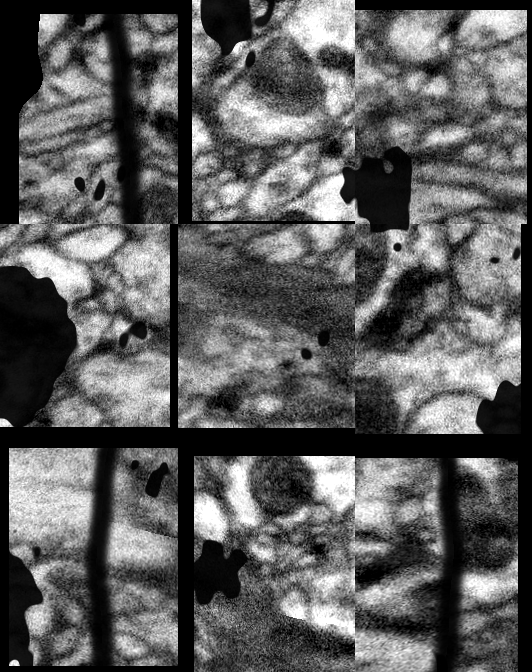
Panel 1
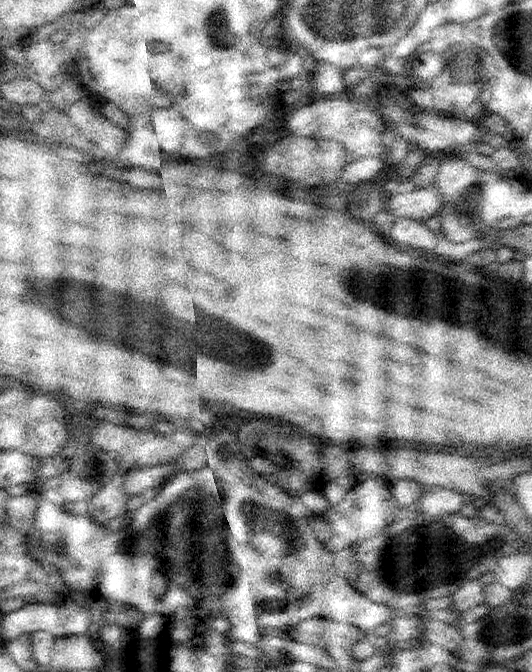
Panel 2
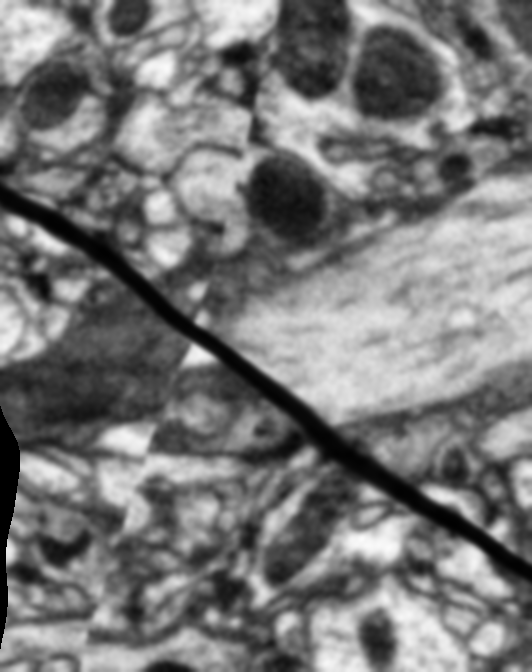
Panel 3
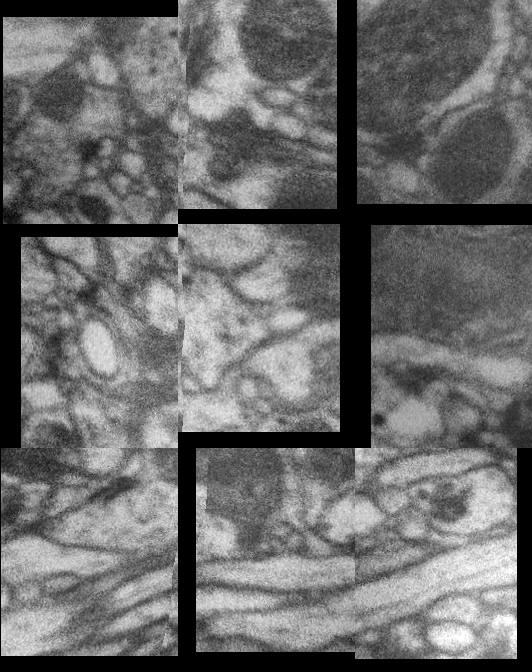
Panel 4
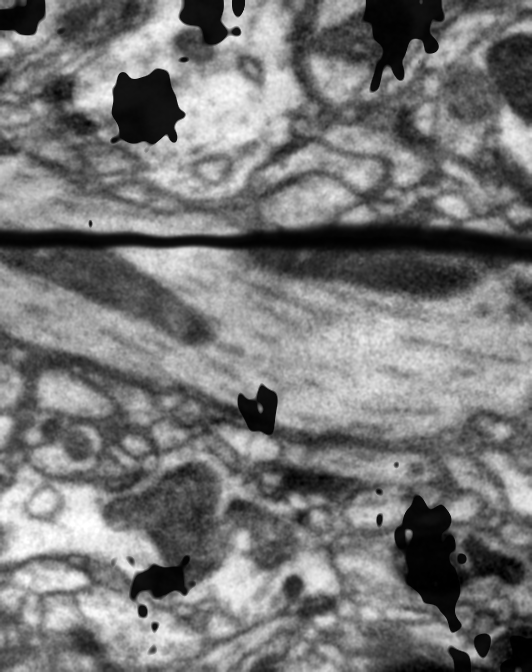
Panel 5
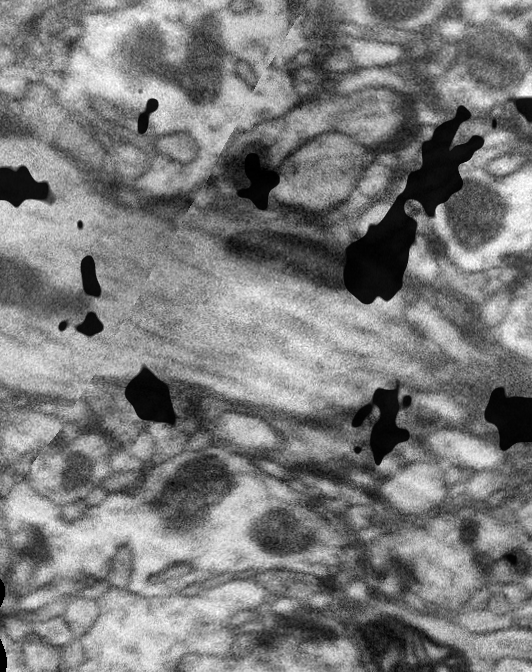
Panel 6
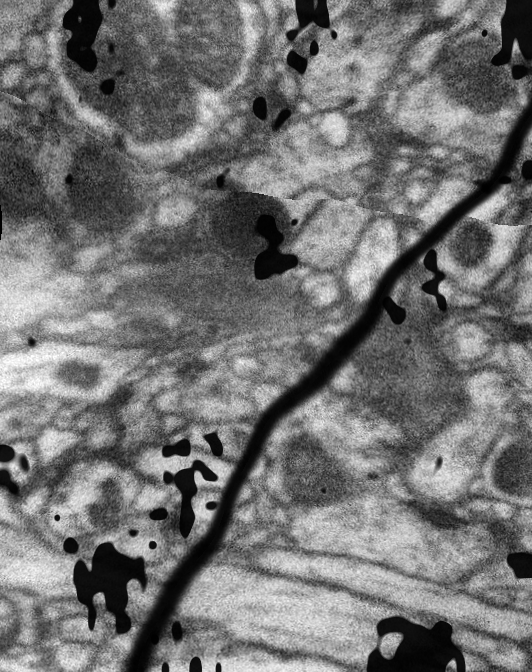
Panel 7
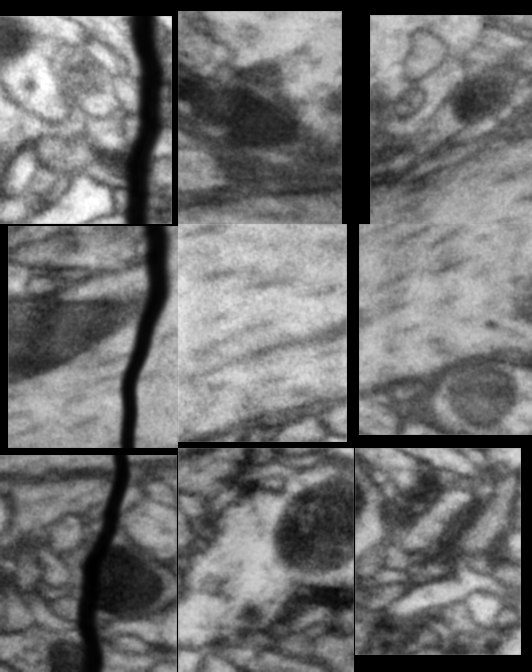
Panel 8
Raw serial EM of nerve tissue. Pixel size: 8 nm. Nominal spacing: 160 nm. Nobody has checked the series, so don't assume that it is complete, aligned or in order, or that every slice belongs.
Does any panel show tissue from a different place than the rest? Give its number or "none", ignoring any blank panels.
none

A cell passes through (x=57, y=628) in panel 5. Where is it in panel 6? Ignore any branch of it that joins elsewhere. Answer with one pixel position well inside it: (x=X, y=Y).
(x=82, y=614)

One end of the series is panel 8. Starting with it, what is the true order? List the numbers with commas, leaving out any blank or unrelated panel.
8, 2, 5, 6, 3, 1, 7, 4

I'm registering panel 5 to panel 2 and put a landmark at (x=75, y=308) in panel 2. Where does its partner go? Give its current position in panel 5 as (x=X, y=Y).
(x=52, y=253)

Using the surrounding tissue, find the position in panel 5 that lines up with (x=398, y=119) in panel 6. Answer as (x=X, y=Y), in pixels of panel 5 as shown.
(x=389, y=168)

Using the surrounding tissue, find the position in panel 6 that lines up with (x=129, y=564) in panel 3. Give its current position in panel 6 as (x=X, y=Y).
(x=424, y=532)

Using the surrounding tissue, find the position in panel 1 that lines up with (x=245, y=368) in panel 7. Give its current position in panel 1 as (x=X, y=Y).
(x=183, y=332)

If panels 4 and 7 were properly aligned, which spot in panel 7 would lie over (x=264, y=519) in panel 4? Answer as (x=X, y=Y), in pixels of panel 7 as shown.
(x=287, y=508)

